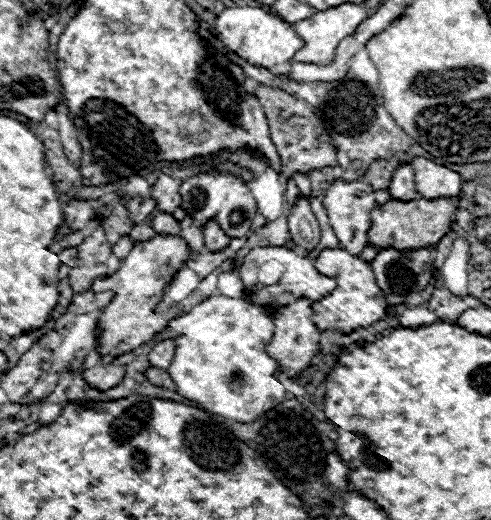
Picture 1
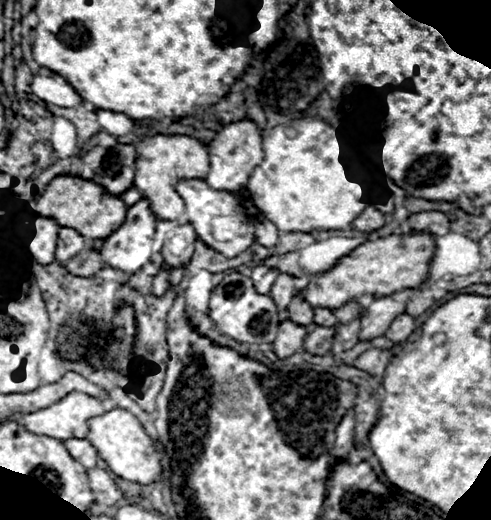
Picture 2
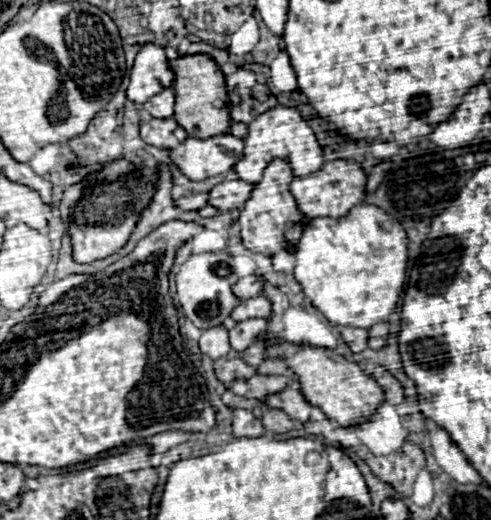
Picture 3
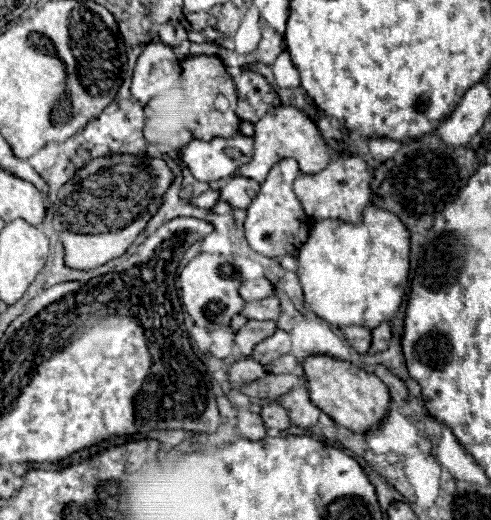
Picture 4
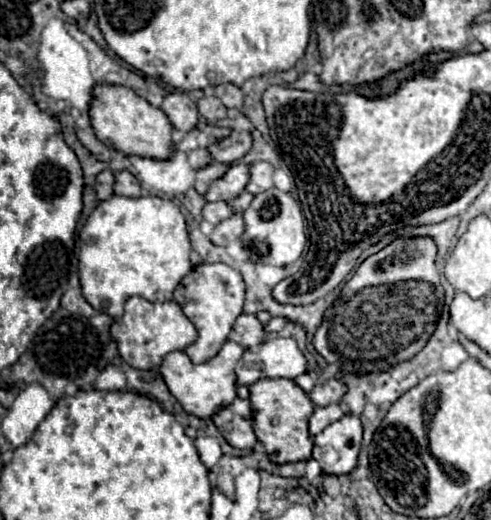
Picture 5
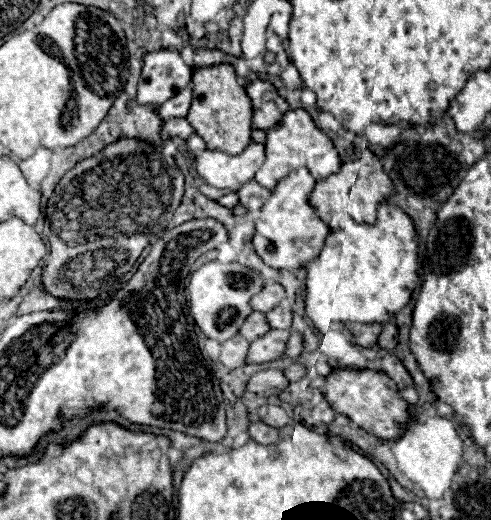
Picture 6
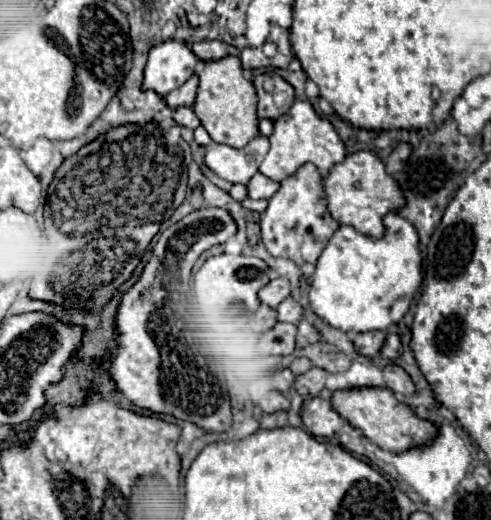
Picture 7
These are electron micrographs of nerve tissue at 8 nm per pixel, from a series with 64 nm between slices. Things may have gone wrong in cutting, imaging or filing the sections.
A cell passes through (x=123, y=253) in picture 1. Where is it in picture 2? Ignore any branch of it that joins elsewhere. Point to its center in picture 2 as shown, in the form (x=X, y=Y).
(x=345, y=313)

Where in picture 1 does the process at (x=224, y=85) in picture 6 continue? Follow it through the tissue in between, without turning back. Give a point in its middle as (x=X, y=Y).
(x=400, y=226)

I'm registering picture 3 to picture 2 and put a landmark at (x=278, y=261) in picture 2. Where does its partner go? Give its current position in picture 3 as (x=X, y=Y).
(x=264, y=287)

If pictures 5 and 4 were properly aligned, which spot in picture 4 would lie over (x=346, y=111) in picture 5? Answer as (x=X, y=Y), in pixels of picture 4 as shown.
(x=140, y=406)

